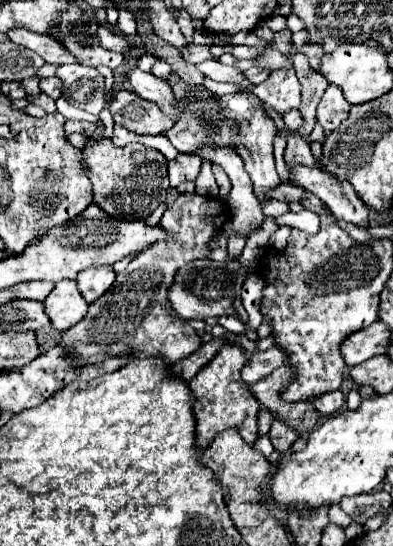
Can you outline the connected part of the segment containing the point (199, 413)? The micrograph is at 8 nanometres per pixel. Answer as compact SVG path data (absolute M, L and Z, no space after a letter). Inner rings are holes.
M224 344L220 352L188 382L194 400L194 420L196 420L196 446L204 450L220 432L226 428L236 428L248 446L254 446L258 438L258 402L250 398L248 386L240 378L240 370L248 362L246 352L240 346Z

